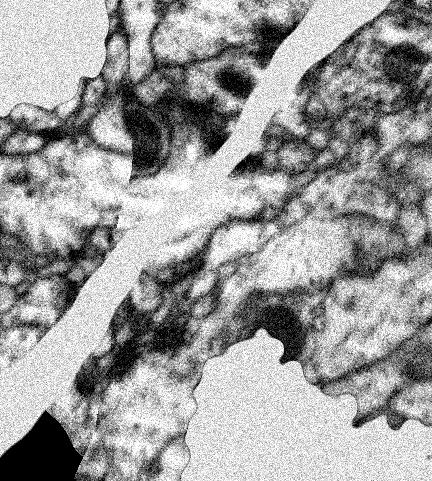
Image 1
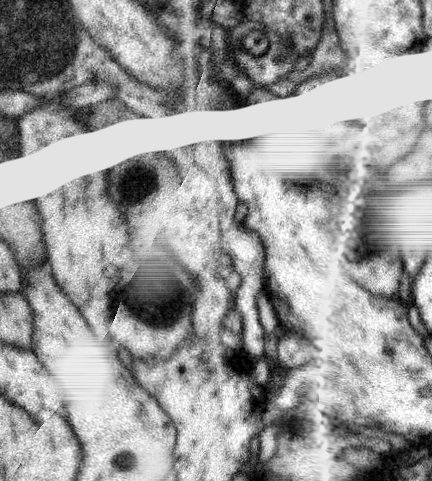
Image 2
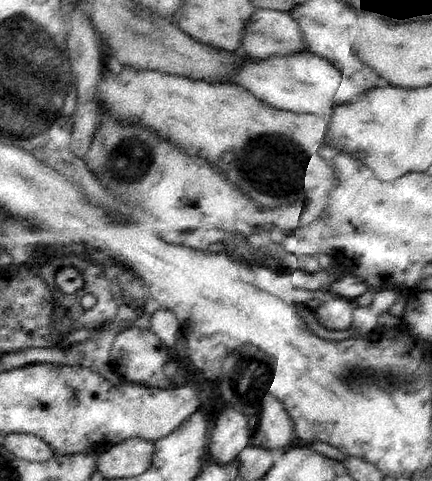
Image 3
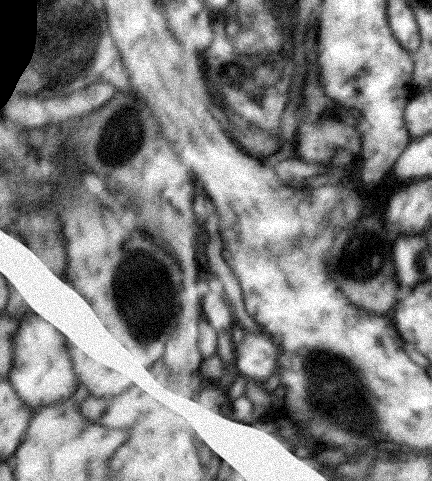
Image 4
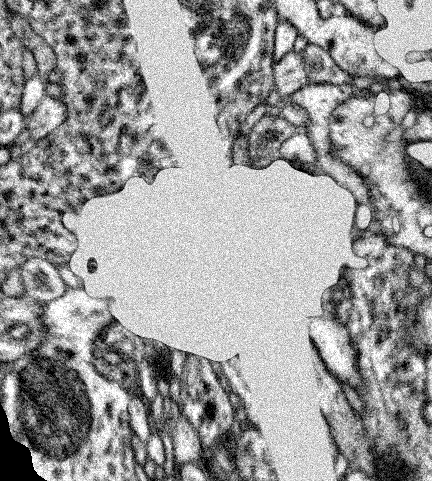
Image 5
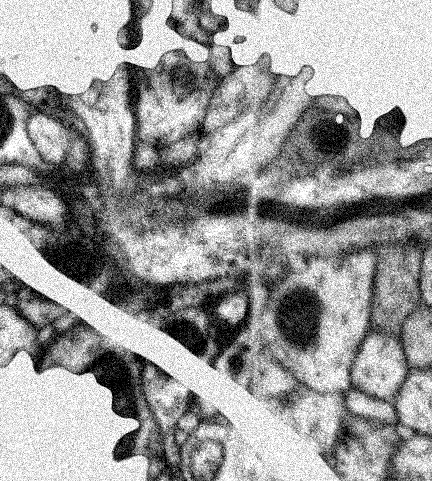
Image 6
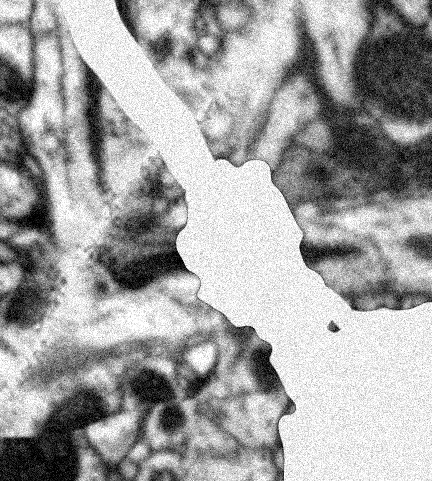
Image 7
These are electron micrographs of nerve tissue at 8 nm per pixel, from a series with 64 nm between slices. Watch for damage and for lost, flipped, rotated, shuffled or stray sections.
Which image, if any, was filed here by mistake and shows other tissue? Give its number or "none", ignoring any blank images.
5

